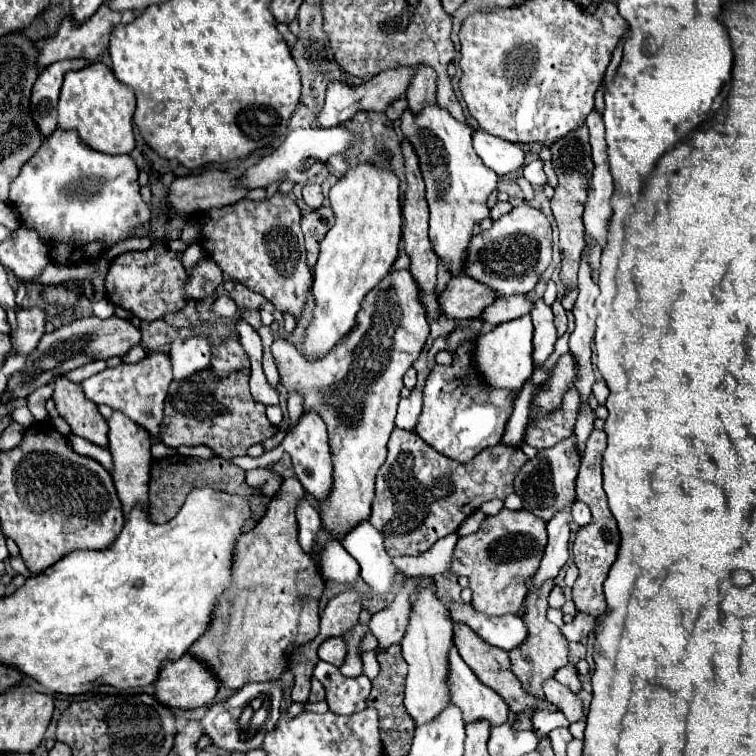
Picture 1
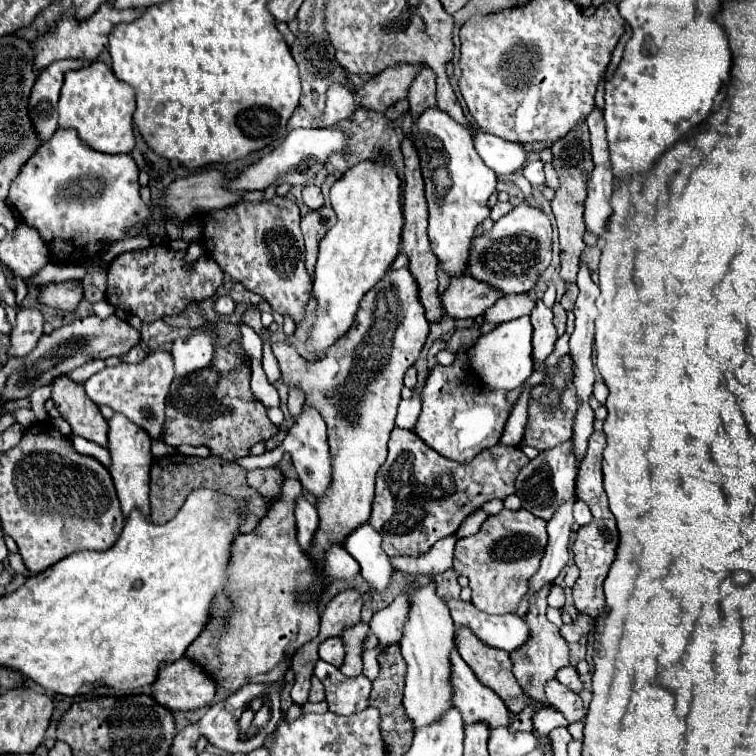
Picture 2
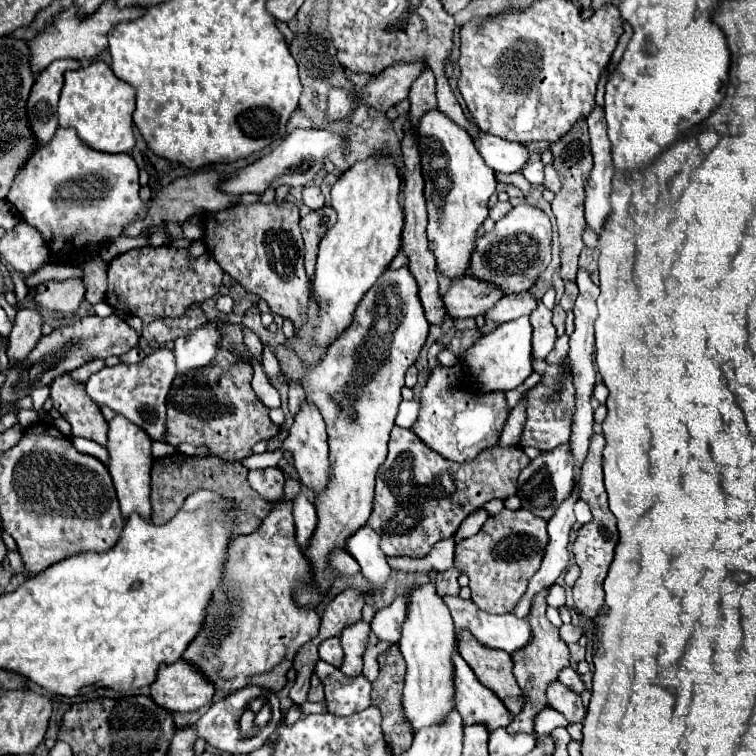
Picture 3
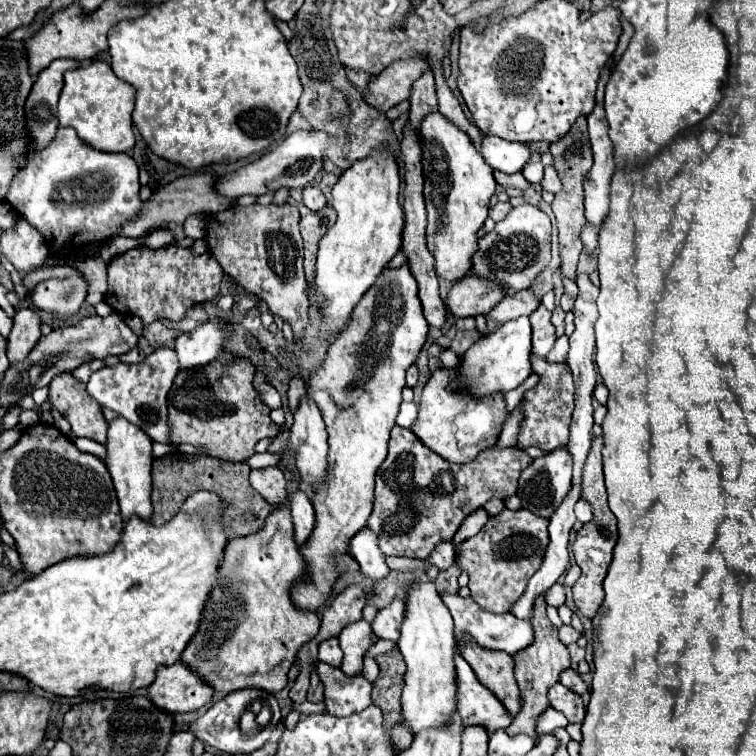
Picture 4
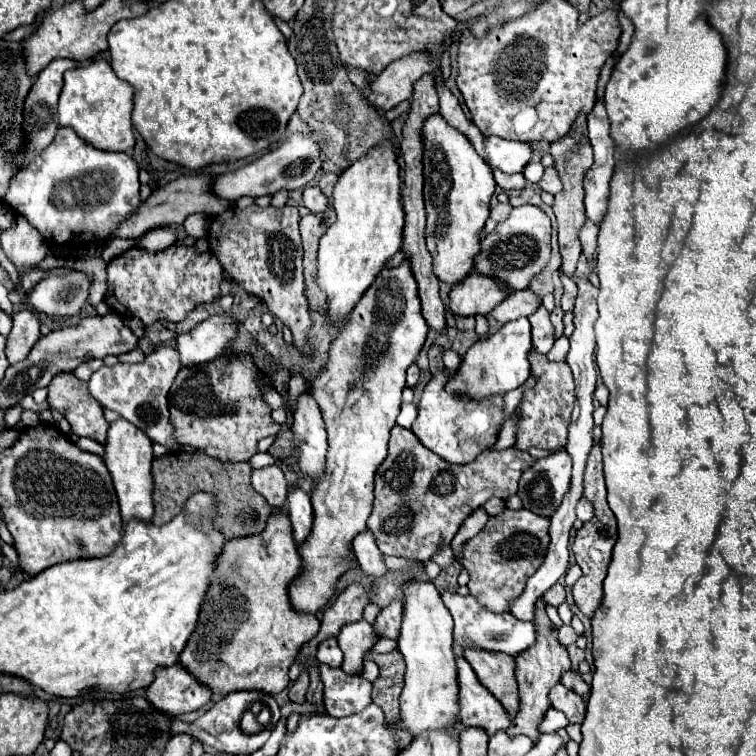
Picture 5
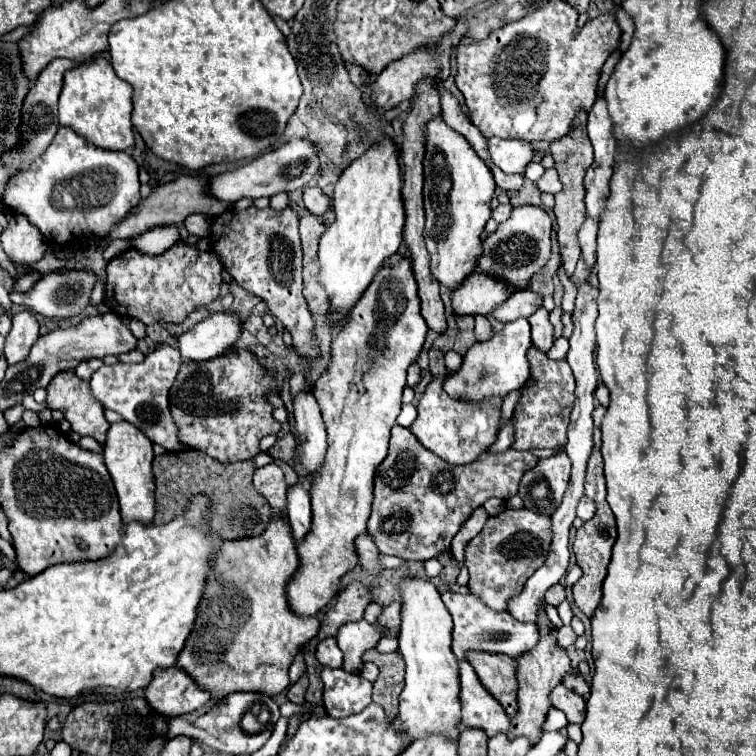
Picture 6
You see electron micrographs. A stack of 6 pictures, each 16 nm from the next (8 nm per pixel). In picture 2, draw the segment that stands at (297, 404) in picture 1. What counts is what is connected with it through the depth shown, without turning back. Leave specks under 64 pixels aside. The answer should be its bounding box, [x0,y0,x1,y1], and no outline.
[288,388,304,422]

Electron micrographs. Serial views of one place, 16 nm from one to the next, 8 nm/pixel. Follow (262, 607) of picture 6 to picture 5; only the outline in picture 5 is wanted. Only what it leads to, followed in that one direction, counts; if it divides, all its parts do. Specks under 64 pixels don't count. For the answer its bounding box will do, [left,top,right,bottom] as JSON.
[180,508,320,694]

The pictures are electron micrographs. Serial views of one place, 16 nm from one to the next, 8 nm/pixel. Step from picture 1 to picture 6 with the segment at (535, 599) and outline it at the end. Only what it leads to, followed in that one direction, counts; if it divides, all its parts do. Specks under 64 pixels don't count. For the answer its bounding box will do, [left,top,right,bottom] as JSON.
[508,604,570,744]

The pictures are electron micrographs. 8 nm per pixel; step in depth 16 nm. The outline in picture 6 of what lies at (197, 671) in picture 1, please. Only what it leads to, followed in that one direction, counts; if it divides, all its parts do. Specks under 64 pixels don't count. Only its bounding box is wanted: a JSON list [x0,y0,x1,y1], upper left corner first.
[146,666,210,718]

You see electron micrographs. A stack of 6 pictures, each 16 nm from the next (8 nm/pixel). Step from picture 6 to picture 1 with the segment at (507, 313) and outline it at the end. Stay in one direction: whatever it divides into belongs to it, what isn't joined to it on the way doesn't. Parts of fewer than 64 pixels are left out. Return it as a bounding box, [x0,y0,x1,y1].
[482,296,532,326]

